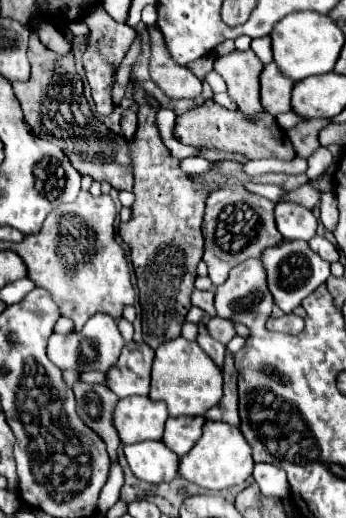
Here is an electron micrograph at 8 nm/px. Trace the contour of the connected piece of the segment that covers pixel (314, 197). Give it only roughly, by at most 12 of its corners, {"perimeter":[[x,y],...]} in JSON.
{"perimeter":[[303,185],[301,193],[287,193],[285,201],[313,209],[321,193],[311,185]]}

